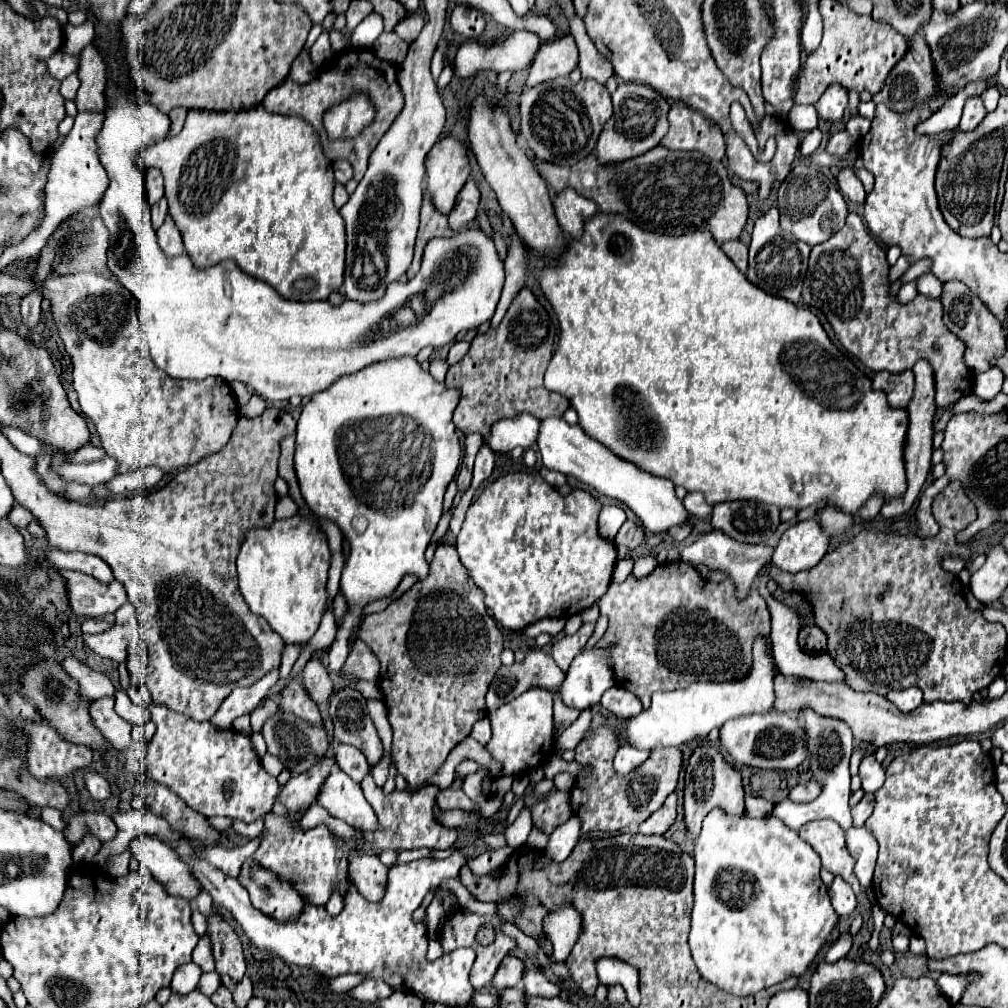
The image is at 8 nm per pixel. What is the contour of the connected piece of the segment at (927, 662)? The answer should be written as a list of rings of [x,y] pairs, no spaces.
[[[951,481],[933,501],[933,509],[935,509],[935,519],[939,521],[941,525],[941,531],[939,535],[935,535],[933,539],[907,539],[903,535],[897,535],[893,531],[879,531],[875,527],[867,527],[863,531],[859,531],[855,537],[849,537],[849,539],[843,539],[841,543],[837,543],[835,549],[831,549],[825,559],[809,569],[809,571],[801,571],[801,573],[783,573],[779,571],[777,567],[769,567],[767,571],[759,571],[759,573],[767,573],[769,579],[773,579],[783,591],[795,591],[795,593],[801,593],[809,603],[811,603],[811,611],[813,611],[813,619],[815,619],[815,625],[819,629],[825,631],[827,635],[827,653],[833,657],[835,653],[835,665],[843,669],[843,673],[847,675],[847,683],[851,689],[855,691],[871,691],[871,693],[879,693],[879,695],[887,695],[889,691],[893,689],[907,689],[911,685],[919,687],[923,691],[923,701],[925,703],[933,703],[933,701],[961,701],[961,703],[971,703],[973,699],[973,693],[983,689],[983,687],[989,687],[989,683],[993,681],[995,677],[995,667],[1001,667],[1003,669],[1003,663],[1005,663],[1005,655],[1007,655],[1007,633],[1005,633],[1005,627],[1001,623],[989,623],[983,619],[981,611],[973,611],[967,607],[967,601],[963,597],[963,591],[959,589],[959,579],[957,575],[953,573],[947,573],[941,569],[939,561],[943,555],[959,555],[961,559],[969,561],[969,547],[965,545],[957,545],[955,541],[955,533],[965,529],[975,517],[977,517],[977,509],[975,505],[969,501],[969,497],[965,495],[961,483],[957,481]]]

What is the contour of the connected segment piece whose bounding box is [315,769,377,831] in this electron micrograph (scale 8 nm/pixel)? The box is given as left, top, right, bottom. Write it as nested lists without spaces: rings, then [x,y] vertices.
[[[333,769],[329,773],[323,783],[323,789],[319,789],[315,803],[319,803],[331,815],[343,819],[355,829],[365,831],[377,827],[377,817],[371,805],[365,801],[361,785],[339,769]]]

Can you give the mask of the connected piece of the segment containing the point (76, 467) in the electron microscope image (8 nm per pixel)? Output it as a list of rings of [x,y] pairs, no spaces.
[[[103,457],[99,461],[91,463],[65,463],[61,467],[51,467],[53,473],[57,473],[63,481],[73,481],[73,483],[85,483],[85,485],[99,485],[107,483],[117,475],[117,465],[115,459]]]

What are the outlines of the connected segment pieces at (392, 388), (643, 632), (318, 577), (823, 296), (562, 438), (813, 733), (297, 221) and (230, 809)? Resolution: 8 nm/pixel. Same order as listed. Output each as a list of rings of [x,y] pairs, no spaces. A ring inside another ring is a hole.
[[[401,357],[401,359],[387,359],[387,361],[381,361],[381,363],[373,363],[373,365],[361,369],[357,373],[343,375],[329,389],[325,389],[321,393],[315,393],[311,397],[311,401],[301,411],[301,417],[297,421],[297,441],[295,441],[295,455],[293,455],[301,495],[303,495],[305,503],[309,505],[309,509],[315,515],[335,521],[339,525],[339,529],[345,533],[345,537],[349,539],[349,543],[351,543],[351,555],[349,555],[349,561],[347,561],[347,565],[343,569],[343,575],[341,575],[341,591],[343,591],[343,595],[345,595],[345,599],[349,603],[349,611],[345,615],[343,625],[337,629],[337,639],[333,641],[333,645],[329,649],[329,665],[327,665],[329,673],[339,673],[341,671],[341,667],[343,667],[343,663],[347,659],[347,645],[349,645],[351,631],[359,623],[363,607],[367,603],[375,601],[375,599],[389,597],[397,589],[397,585],[401,583],[401,579],[405,575],[417,575],[419,579],[425,579],[427,573],[429,573],[429,565],[425,561],[425,549],[427,549],[429,539],[431,539],[431,535],[433,535],[433,531],[435,531],[435,527],[437,527],[437,523],[441,519],[441,513],[443,513],[443,493],[445,493],[447,485],[453,481],[453,477],[455,477],[455,473],[459,469],[459,459],[461,459],[461,441],[459,441],[457,429],[455,429],[455,425],[451,421],[457,403],[459,403],[459,391],[447,389],[443,383],[437,383],[427,371],[423,371],[419,367],[419,363],[413,357]]]
[[[681,559],[679,561],[673,561],[673,563],[665,563],[665,565],[659,565],[651,575],[647,577],[633,577],[629,575],[623,583],[611,583],[607,593],[603,595],[603,599],[599,599],[599,611],[601,615],[605,615],[609,619],[609,627],[603,635],[603,639],[599,641],[599,647],[607,649],[607,657],[609,657],[609,665],[613,669],[613,677],[615,677],[615,685],[617,687],[623,687],[631,693],[635,693],[641,703],[643,703],[643,709],[647,709],[651,705],[651,695],[655,691],[673,691],[673,689],[685,689],[689,687],[693,681],[731,681],[731,679],[741,679],[743,675],[747,675],[747,671],[751,671],[751,663],[753,663],[753,639],[755,635],[767,635],[771,633],[771,615],[769,615],[769,609],[767,609],[767,603],[765,599],[761,597],[761,593],[757,589],[751,589],[751,595],[747,595],[747,599],[735,599],[735,585],[731,583],[731,579],[727,581],[721,581],[721,583],[711,583],[707,579],[703,579],[699,575],[699,571],[689,565],[689,563],[683,563]]]
[[[301,515],[275,521],[271,523],[271,527],[249,529],[237,555],[239,589],[245,597],[245,603],[251,607],[255,615],[263,617],[269,623],[269,627],[281,635],[285,643],[307,643],[317,631],[321,617],[329,607],[327,605],[329,567],[331,567],[331,551],[327,545],[327,535]]]
[[[849,213],[847,223],[841,231],[837,231],[825,243],[813,247],[809,257],[809,271],[803,283],[803,303],[817,307],[823,311],[827,321],[831,323],[837,339],[841,341],[843,349],[859,359],[871,371],[889,371],[889,373],[903,373],[913,369],[919,359],[927,359],[933,369],[935,377],[935,403],[937,407],[947,407],[957,403],[961,397],[969,395],[973,389],[973,373],[963,363],[965,343],[951,335],[951,331],[943,325],[943,305],[939,299],[929,297],[915,297],[911,303],[901,305],[895,297],[889,297],[889,283],[887,283],[887,259],[885,251],[877,245],[877,241],[867,231],[863,219],[855,213]]]
[[[563,417],[541,419],[537,445],[541,461],[547,469],[559,471],[567,477],[575,477],[595,487],[601,495],[625,503],[651,533],[665,533],[669,527],[683,525],[687,519],[693,519],[683,509],[683,503],[675,497],[675,487],[669,479],[649,475],[633,463],[619,459],[617,455],[607,451],[607,447],[603,447],[599,441],[585,435],[585,431],[579,425],[569,425],[567,421],[563,421]]]
[[[799,711],[797,717],[805,723],[807,747],[809,747],[809,765],[811,765],[811,771],[813,771],[813,779],[823,785],[823,791],[809,805],[790,806],[790,800],[786,798],[775,806],[771,815],[781,819],[787,827],[791,827],[795,831],[807,821],[825,819],[825,817],[835,819],[843,831],[849,831],[851,825],[853,825],[851,813],[849,813],[849,795],[851,795],[851,789],[849,789],[849,783],[851,783],[849,757],[853,753],[851,729],[845,723],[841,723],[839,719],[819,717],[813,711]]]
[[[261,105],[247,109],[247,111],[227,111],[227,113],[217,113],[217,111],[189,111],[187,121],[181,129],[179,135],[163,139],[155,145],[149,145],[135,157],[135,167],[145,171],[149,167],[157,167],[163,173],[165,179],[165,197],[169,201],[169,215],[175,219],[175,225],[181,231],[185,251],[193,259],[195,267],[211,267],[217,265],[225,259],[233,259],[245,273],[249,273],[255,279],[261,279],[275,287],[279,295],[291,301],[325,301],[333,291],[337,291],[343,285],[343,273],[345,273],[345,223],[339,211],[333,205],[331,193],[335,187],[333,179],[333,169],[331,163],[325,159],[319,137],[315,135],[315,129],[305,123],[299,117],[283,117],[275,113],[267,113]]]
[[[151,703],[149,707],[151,719],[157,725],[157,733],[153,741],[149,743],[147,751],[147,775],[149,779],[155,779],[157,783],[169,787],[175,791],[187,807],[193,811],[201,813],[203,817],[213,817],[213,815],[223,815],[229,819],[241,819],[245,823],[251,823],[259,819],[263,813],[269,813],[275,797],[279,795],[279,783],[275,777],[271,777],[267,771],[263,771],[261,759],[253,749],[251,737],[235,731],[235,729],[219,729],[211,721],[193,721],[187,719],[185,715],[179,715],[163,705]]]

